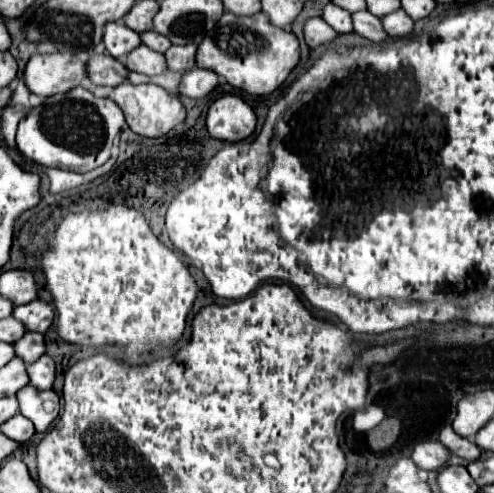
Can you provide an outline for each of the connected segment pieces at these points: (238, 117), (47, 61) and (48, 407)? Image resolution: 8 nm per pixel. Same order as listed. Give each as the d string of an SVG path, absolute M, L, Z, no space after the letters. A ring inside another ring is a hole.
M227 94L215 100L207 112L207 130L223 142L241 142L255 132L257 116L239 96Z
M33 54L23 78L33 94L53 96L81 86L87 78L87 70L85 62L73 54Z
M33 386L19 390L17 400L21 406L21 414L35 424L37 432L47 432L61 408L59 396L53 390L37 390Z

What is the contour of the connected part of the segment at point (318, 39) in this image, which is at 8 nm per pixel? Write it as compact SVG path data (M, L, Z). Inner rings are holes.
M311 18L307 24L305 24L305 42L311 46L311 48L319 48L319 46L327 46L331 44L333 40L337 40L339 34L329 26L325 24L323 18Z

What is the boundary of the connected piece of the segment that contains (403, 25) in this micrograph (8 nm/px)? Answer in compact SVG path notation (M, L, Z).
M397 10L397 12L381 18L381 22L383 22L383 28L387 30L387 34L393 38L401 38L401 36L407 36L413 32L413 20L403 10Z

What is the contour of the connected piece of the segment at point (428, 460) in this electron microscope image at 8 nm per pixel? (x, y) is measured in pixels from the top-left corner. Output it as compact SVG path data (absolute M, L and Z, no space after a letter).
M421 442L415 446L411 458L421 470L431 472L431 470L439 470L447 464L449 450L441 442Z

